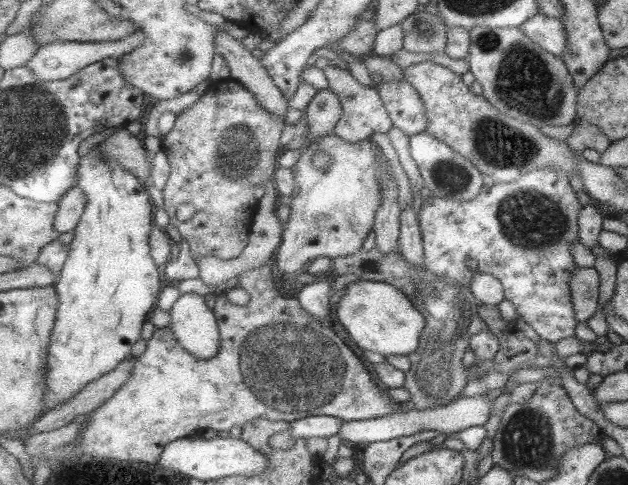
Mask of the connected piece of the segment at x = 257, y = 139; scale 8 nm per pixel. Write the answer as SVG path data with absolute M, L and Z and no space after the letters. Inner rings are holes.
M234 78L223 79L222 81L216 82L198 104L189 108L184 114L179 115L174 130L172 130L170 134L167 134L162 140L163 150L167 154L171 164L171 173L164 192L164 208L169 213L171 218L170 222L174 224L181 232L181 235L188 240L194 258L199 259L214 256L230 261L234 258L240 258L240 256L246 252L251 242L252 222L254 222L254 216L256 216L258 204L260 204L260 199L256 196L256 192L258 192L258 188L262 187L268 190L272 181L275 179L275 174L280 167L278 163L279 157L285 150L286 141L284 128L286 128L286 124L285 118L278 118L276 114L268 110L266 106L263 106L263 103L256 98L254 91L248 88L242 81L238 81ZM186 203L194 204L194 206L198 208L196 216L190 222L182 222L182 220L179 219L179 208L182 204Z

